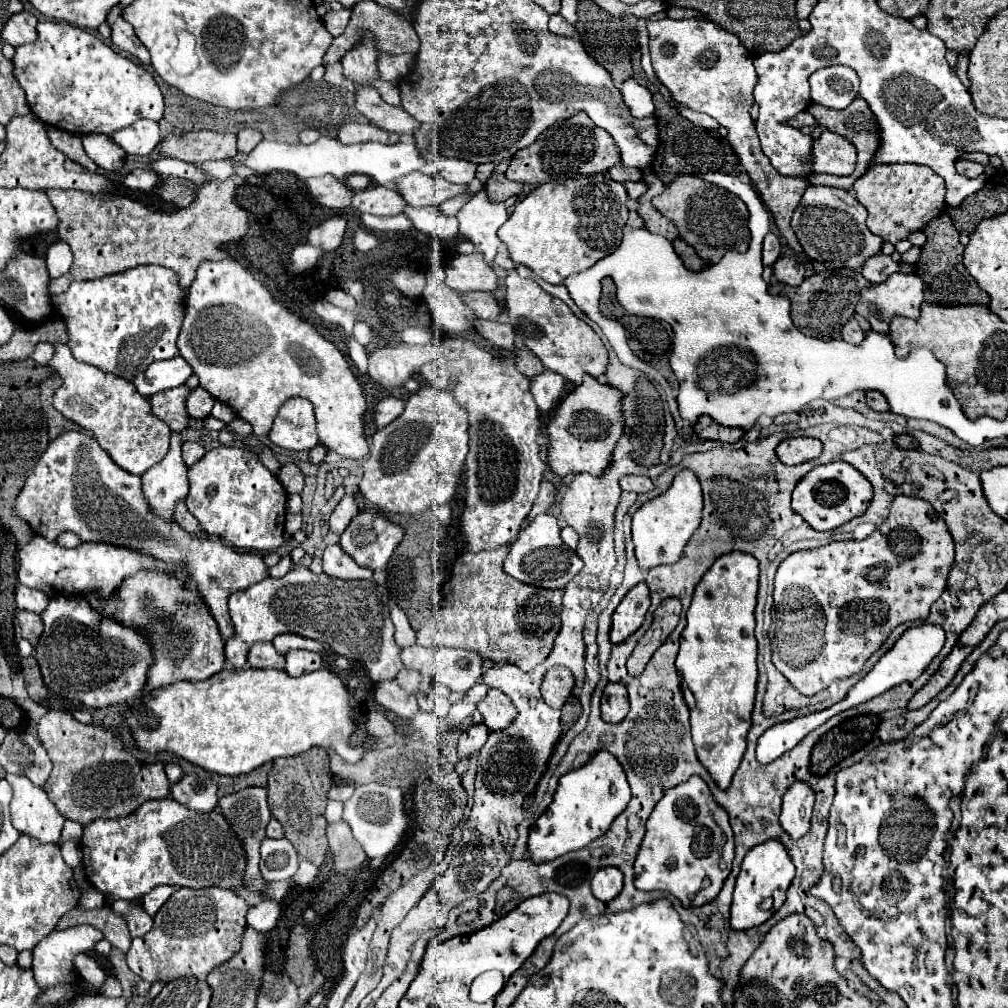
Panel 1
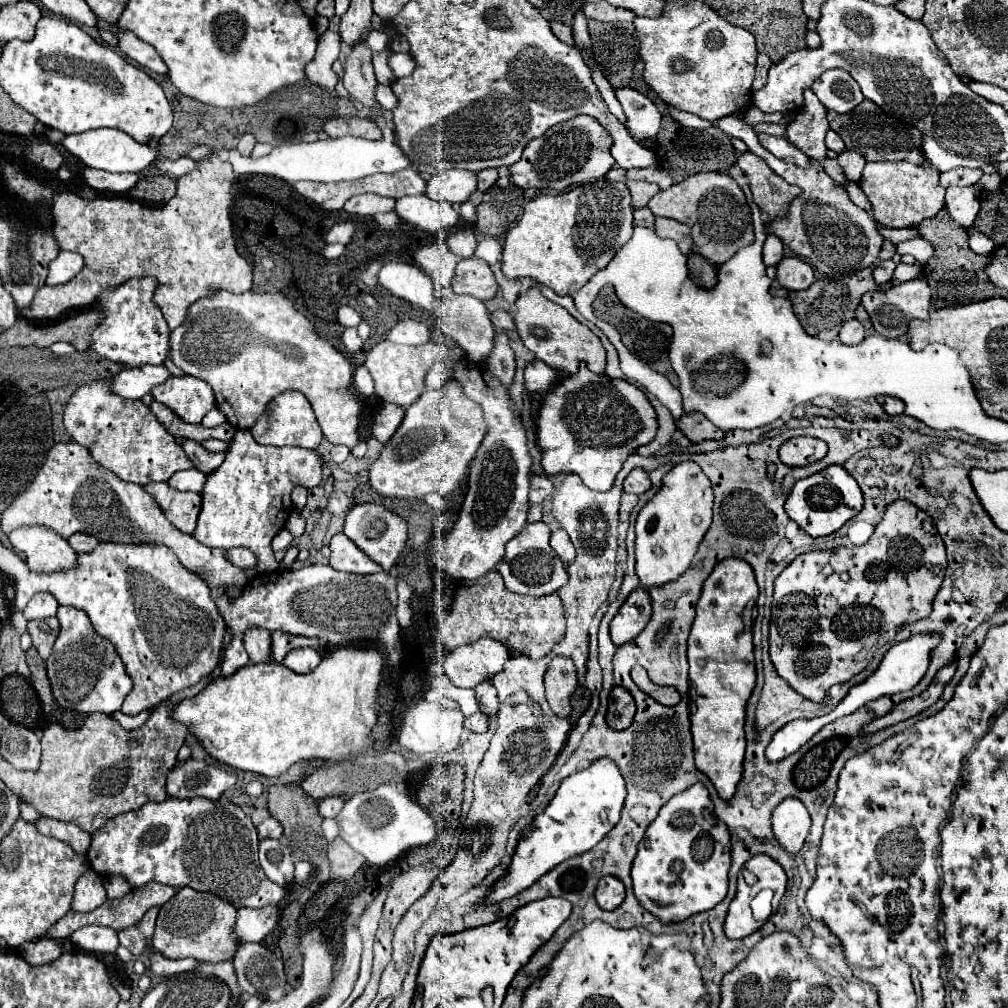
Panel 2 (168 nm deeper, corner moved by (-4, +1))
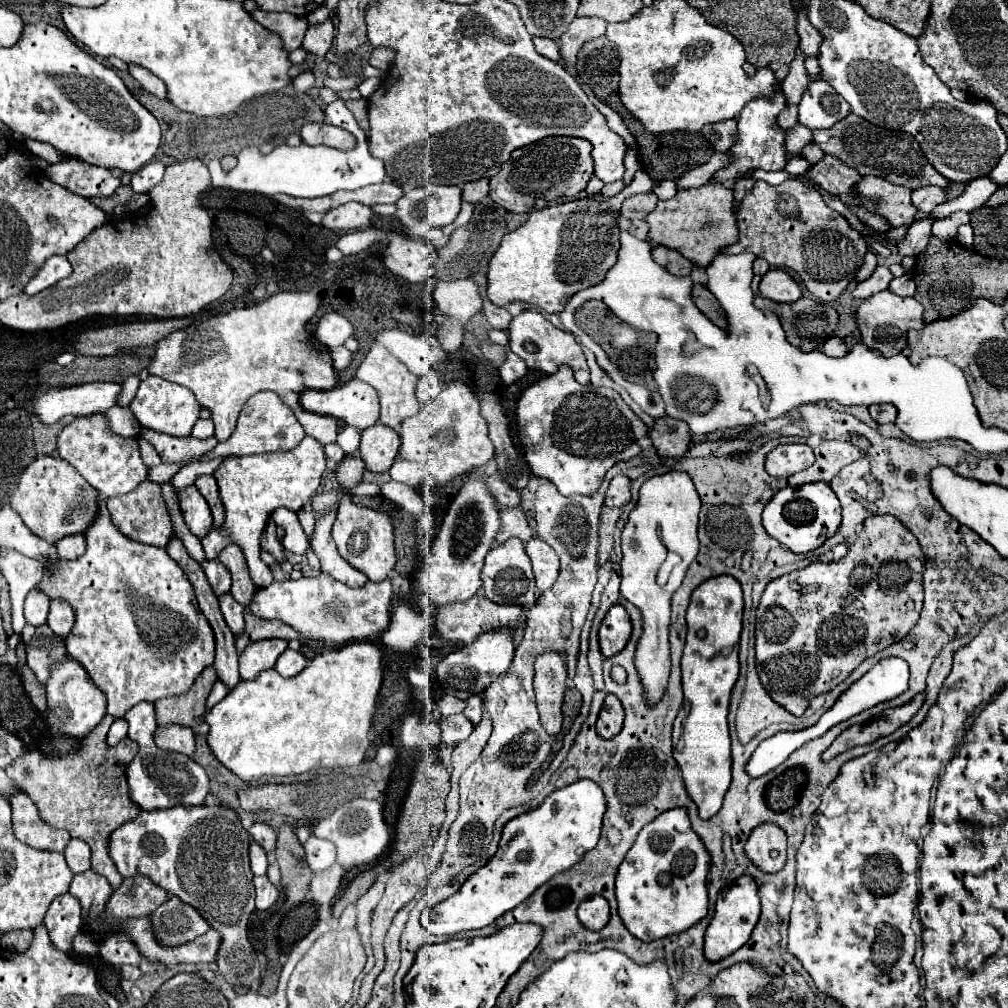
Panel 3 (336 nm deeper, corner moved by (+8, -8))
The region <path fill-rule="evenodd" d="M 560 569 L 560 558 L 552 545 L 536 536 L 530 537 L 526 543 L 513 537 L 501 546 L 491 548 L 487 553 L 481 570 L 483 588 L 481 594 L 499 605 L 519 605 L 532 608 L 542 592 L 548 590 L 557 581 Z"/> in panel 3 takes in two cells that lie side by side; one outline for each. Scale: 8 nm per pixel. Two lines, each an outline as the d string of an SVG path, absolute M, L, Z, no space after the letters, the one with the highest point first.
M536 536L530 537L530 540L525 543L525 549L531 557L531 565L540 596L542 592L548 590L557 581L560 558L552 545Z
M513 537L506 540L501 546L491 548L481 570L481 579L483 579L481 594L484 594L487 599L495 602L495 604L515 604L529 610L538 600L538 587L531 565L531 557L527 554L525 543L520 538Z

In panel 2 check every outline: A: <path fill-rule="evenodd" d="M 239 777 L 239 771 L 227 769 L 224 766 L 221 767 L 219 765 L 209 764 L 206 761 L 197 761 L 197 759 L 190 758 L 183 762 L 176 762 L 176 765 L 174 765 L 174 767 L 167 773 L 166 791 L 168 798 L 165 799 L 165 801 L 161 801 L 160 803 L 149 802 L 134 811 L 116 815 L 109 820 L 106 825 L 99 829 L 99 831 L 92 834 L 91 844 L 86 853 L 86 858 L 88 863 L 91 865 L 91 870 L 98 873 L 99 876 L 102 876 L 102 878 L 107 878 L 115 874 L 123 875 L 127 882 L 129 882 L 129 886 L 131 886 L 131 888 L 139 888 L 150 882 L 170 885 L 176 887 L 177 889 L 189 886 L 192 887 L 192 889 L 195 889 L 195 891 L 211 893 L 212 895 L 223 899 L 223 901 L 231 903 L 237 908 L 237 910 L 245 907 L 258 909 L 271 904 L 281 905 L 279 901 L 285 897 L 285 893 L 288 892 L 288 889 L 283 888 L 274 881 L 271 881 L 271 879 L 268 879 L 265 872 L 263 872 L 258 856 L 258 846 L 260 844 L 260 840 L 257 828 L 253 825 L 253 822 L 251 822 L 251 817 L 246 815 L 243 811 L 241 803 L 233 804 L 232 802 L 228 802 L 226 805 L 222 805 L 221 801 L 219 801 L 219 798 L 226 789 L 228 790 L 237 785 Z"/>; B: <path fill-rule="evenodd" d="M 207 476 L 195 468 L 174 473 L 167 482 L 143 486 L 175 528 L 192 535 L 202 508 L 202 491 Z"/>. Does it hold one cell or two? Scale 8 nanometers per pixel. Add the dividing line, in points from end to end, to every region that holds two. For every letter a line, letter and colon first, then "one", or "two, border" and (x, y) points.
A: two, border (168, 797), (188, 798), (202, 796), (211, 800), (218, 800)
B: two, border (165, 482), (175, 489), (194, 491), (201, 494)

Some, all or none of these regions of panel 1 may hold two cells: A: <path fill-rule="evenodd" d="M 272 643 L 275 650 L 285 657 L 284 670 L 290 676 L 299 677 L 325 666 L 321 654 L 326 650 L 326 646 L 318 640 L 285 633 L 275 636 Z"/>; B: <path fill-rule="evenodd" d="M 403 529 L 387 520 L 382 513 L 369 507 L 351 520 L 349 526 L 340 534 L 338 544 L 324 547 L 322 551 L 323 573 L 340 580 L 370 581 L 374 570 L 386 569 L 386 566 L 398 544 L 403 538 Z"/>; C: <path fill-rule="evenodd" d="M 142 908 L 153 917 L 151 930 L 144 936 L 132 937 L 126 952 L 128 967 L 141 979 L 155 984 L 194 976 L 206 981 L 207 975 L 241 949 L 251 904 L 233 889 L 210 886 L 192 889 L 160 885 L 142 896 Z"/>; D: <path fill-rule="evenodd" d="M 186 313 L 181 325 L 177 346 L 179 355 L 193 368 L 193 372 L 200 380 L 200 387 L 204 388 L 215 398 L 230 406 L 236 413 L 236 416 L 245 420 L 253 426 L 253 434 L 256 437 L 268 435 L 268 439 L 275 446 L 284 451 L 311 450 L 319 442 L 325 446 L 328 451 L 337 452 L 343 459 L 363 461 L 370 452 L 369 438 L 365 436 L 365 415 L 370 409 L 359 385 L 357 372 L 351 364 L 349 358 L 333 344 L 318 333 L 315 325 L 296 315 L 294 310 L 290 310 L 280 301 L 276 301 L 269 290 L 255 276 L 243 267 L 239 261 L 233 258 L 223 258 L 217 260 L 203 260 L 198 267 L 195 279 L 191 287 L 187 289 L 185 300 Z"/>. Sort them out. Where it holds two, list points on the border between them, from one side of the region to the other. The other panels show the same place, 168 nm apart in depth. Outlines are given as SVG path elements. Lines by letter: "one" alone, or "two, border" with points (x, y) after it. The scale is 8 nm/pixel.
A: two, border (320, 654), (312, 650), (297, 648), (291, 649), (284, 656)
B: two, border (338, 543), (356, 563), (368, 567), (372, 571)
C: two, border (175, 888), (163, 903), (153, 917)
D: two, border (268, 434), (278, 410), (291, 397), (299, 396), (312, 405), (319, 441)

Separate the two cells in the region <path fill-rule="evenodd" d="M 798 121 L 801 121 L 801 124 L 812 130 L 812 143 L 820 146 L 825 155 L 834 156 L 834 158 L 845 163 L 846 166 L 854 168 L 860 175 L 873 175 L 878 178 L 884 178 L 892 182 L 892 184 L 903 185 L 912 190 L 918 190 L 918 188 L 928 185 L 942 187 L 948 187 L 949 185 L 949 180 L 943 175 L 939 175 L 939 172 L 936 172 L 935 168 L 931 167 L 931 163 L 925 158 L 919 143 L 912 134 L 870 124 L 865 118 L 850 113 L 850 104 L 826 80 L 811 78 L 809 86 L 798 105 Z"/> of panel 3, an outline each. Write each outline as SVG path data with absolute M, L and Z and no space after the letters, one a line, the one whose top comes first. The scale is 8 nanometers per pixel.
M811 78L798 105L798 121L815 131L834 127L850 113L850 104L826 80Z
M849 113L844 120L839 120L832 128L812 131L812 143L821 147L825 155L834 156L860 175L873 175L884 178L892 184L899 184L912 190L923 186L937 185L948 187L949 180L939 175L919 147L919 143L907 132L885 129L868 120Z

